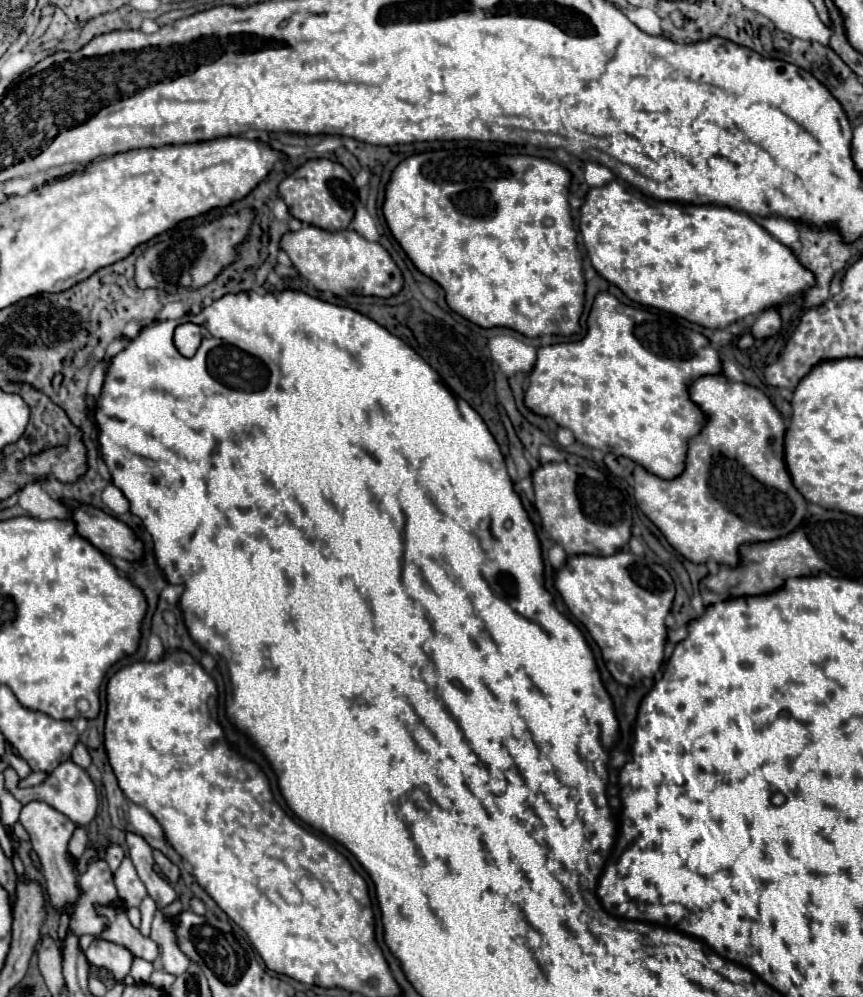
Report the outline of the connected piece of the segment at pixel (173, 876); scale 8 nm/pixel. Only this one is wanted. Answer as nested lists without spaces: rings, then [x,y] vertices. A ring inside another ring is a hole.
[[[155,850],[155,852],[153,852],[153,858],[155,858],[161,874],[163,874],[169,882],[177,882],[177,880],[179,880],[179,868],[177,868],[167,856],[163,856],[159,850]]]

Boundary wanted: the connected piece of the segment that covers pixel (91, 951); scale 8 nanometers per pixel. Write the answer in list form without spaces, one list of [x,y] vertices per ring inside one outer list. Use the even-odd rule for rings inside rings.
[[[105,940],[91,942],[91,946],[85,950],[85,956],[93,966],[99,966],[99,968],[103,966],[111,970],[117,980],[123,980],[129,974],[129,968],[133,962],[133,954],[127,948]]]

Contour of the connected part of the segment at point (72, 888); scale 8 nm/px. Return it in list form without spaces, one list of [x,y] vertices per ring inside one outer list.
[[[29,802],[27,806],[23,806],[19,822],[29,832],[33,850],[39,856],[41,872],[43,872],[45,882],[47,882],[49,906],[53,910],[57,910],[59,914],[63,914],[63,912],[73,914],[75,912],[75,906],[77,906],[77,900],[81,896],[81,890],[79,890],[79,882],[77,882],[79,872],[73,868],[73,862],[69,860],[67,844],[69,844],[69,838],[71,838],[71,834],[73,834],[73,830],[77,826],[73,822],[69,822],[69,818],[65,818],[61,812],[53,810],[51,806],[43,804],[43,802]]]

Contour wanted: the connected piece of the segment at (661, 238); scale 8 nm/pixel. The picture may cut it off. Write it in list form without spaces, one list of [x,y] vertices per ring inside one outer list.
[[[613,180],[605,186],[599,188],[591,188],[585,196],[585,202],[579,210],[579,230],[583,236],[583,244],[587,250],[587,256],[593,264],[593,268],[611,284],[615,284],[617,288],[621,288],[621,292],[631,298],[633,302],[639,302],[643,306],[653,306],[665,312],[671,312],[679,318],[685,318],[693,324],[705,326],[705,328],[725,328],[731,322],[737,322],[749,314],[757,314],[769,306],[777,306],[783,298],[793,296],[797,292],[807,290],[809,286],[813,286],[813,274],[809,274],[809,270],[805,270],[799,260],[795,258],[795,254],[791,252],[791,248],[783,246],[781,242],[773,240],[751,216],[747,216],[745,212],[737,212],[731,210],[727,206],[715,206],[715,204],[681,204],[681,202],[667,202],[667,200],[655,200],[647,194],[643,194],[641,190],[629,188],[625,184],[621,184],[619,180]]]

